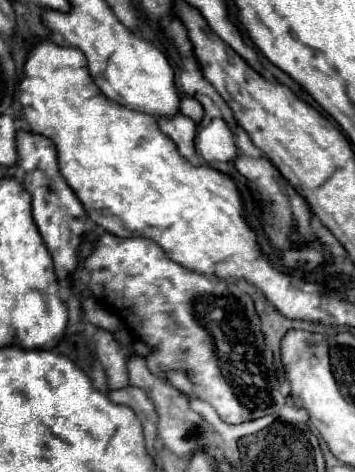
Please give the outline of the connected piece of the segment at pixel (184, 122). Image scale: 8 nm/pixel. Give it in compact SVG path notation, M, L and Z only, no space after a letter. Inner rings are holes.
M180 111L174 113L172 117L156 117L160 129L178 145L178 151L182 157L192 159L196 155L196 147L194 147L194 139L196 139L196 123L182 115Z

